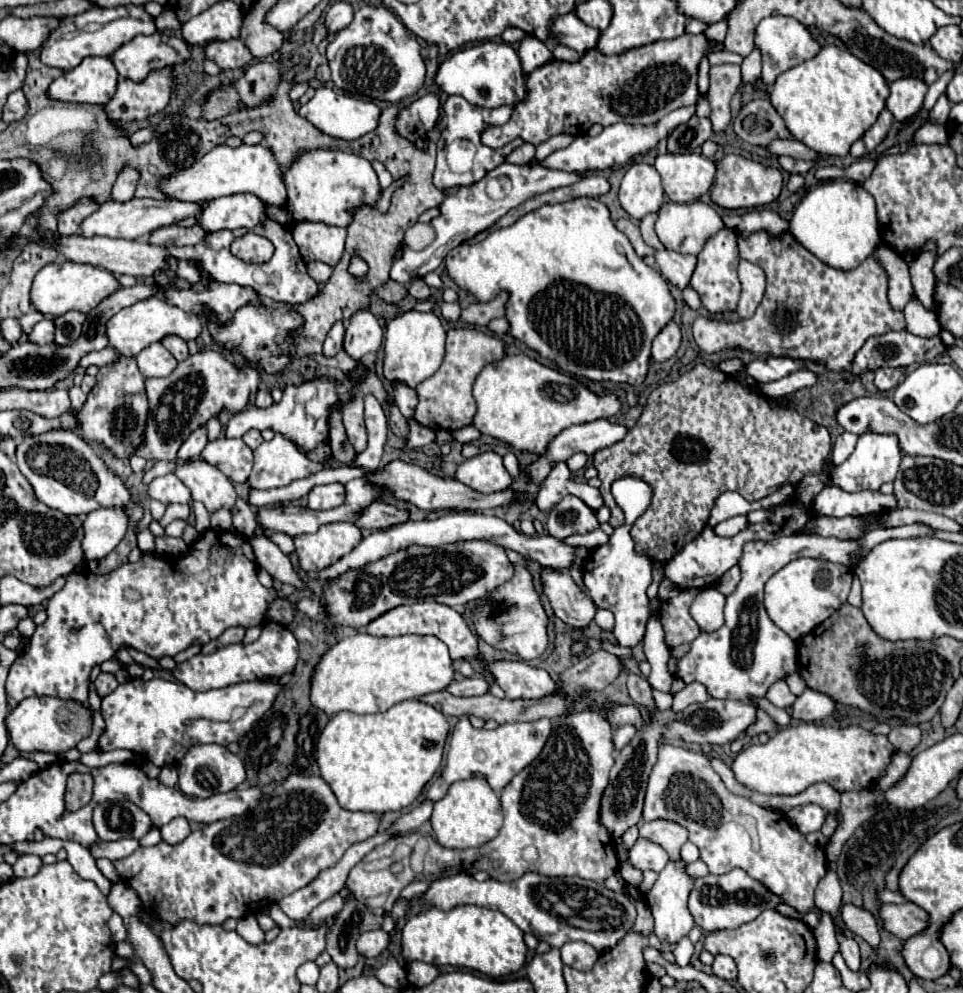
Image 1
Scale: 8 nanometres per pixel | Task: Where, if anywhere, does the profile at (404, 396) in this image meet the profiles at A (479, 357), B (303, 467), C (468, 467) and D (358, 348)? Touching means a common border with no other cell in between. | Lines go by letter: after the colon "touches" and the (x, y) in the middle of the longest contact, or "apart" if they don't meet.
A: touches (416, 403)
B: apart
C: apart
D: apart

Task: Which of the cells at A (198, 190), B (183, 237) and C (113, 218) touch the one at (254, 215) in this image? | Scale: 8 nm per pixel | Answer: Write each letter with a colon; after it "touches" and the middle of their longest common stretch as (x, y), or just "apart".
A: touches (237, 194)
B: touches (203, 226)
C: touches (200, 211)

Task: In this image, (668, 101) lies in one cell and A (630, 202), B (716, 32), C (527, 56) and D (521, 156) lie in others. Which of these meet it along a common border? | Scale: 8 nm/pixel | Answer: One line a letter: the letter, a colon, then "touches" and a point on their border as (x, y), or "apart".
A: apart
B: touches (708, 41)
C: touches (538, 67)
D: touches (530, 143)

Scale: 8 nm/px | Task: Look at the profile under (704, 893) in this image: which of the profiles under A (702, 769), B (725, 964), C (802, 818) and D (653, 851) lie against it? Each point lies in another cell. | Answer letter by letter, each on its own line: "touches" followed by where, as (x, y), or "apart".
A: touches (752, 878)
B: apart
C: apart
D: apart

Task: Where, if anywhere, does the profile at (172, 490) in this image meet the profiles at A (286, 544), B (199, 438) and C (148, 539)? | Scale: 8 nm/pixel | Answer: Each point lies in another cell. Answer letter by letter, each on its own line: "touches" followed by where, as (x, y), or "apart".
A: apart
B: apart
C: apart

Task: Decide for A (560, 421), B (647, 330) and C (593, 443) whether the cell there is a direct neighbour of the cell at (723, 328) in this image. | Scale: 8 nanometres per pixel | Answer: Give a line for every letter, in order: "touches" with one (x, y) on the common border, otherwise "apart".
A: apart
B: apart
C: apart

